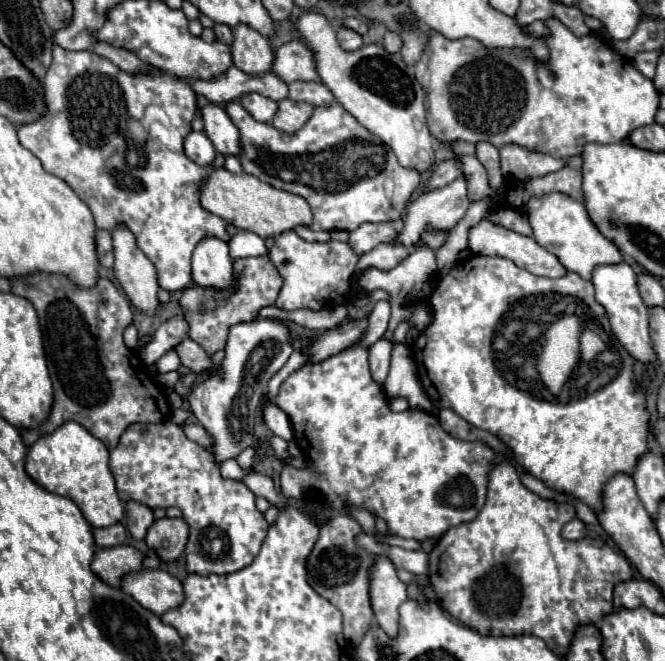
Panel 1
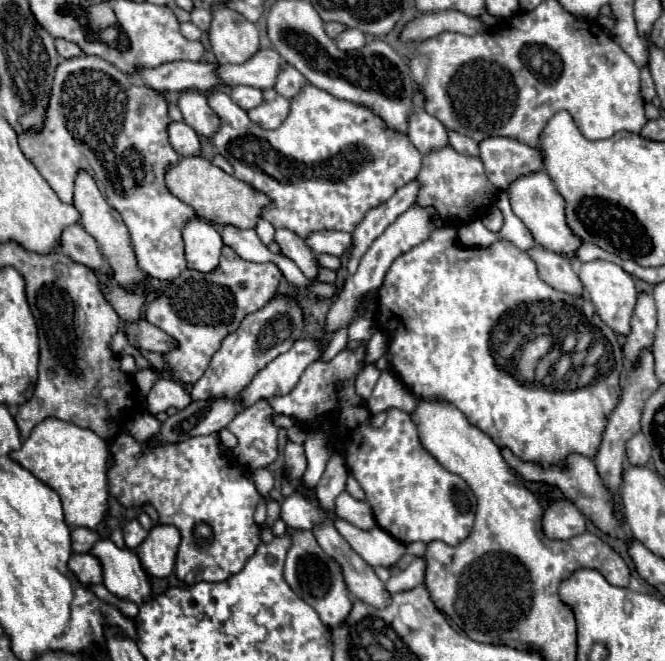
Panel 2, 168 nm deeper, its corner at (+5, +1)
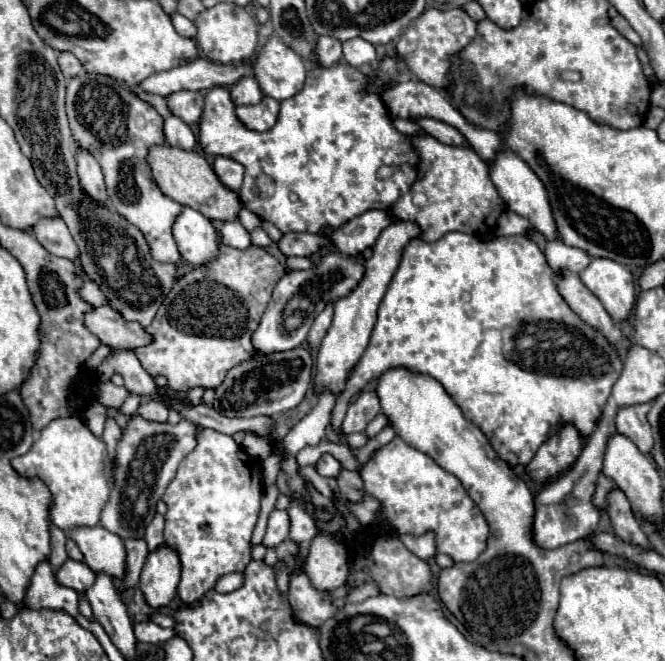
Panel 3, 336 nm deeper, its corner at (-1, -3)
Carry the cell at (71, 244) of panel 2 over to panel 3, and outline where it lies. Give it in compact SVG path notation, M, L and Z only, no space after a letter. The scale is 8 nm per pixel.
M40 218L34 226L32 232L36 240L54 256L62 256L68 260L78 258L78 246L74 238L70 236L66 224L60 218Z

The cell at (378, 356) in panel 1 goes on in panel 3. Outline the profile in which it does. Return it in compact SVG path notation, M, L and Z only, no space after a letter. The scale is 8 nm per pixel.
M362 392L358 398L348 406L348 414L342 422L342 432L364 432L366 424L380 414L380 402L374 392Z

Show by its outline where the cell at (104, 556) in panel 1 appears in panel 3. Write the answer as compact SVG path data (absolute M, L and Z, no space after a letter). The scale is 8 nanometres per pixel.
M66 560L58 568L54 578L60 586L74 588L76 592L84 592L94 584L94 572L84 562L74 562L74 560Z

